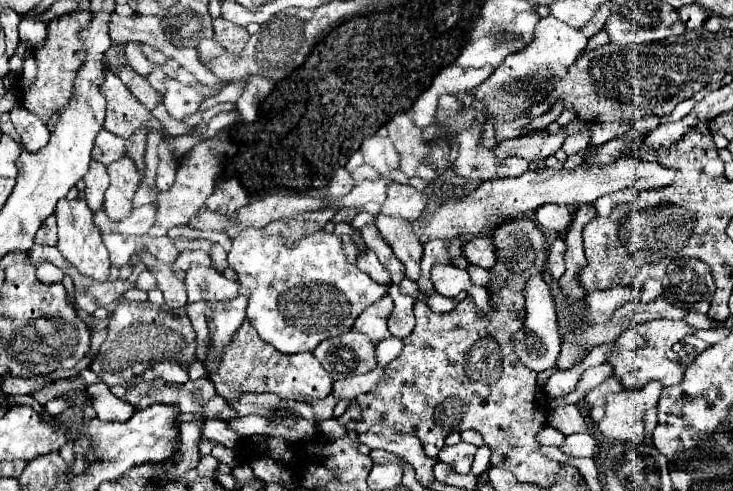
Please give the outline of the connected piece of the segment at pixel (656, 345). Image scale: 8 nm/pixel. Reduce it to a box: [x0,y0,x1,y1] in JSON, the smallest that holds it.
[606,319,692,389]

